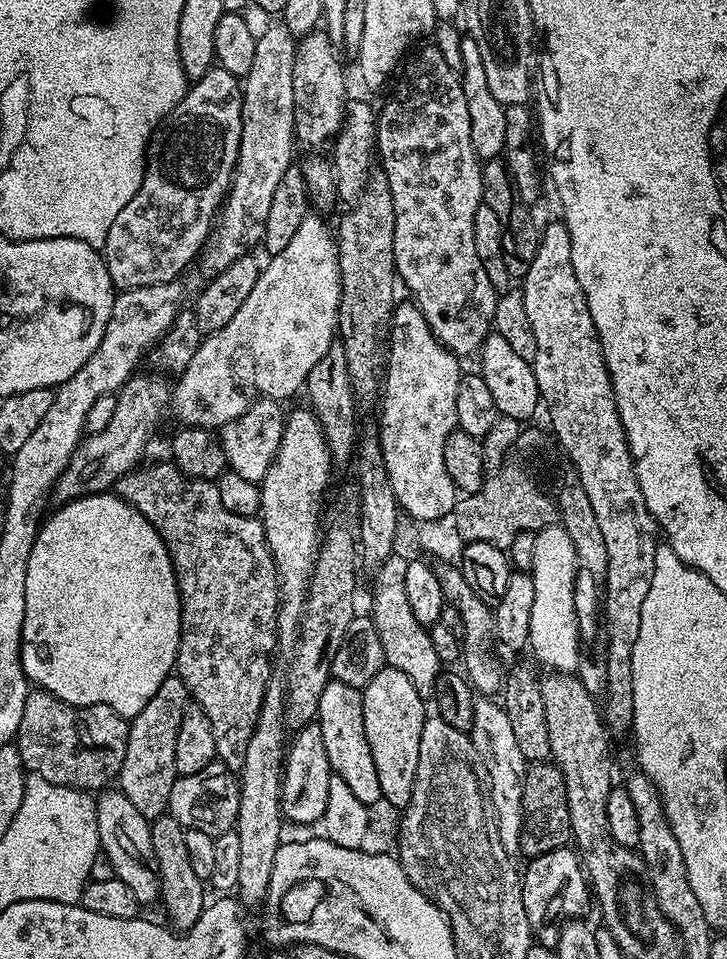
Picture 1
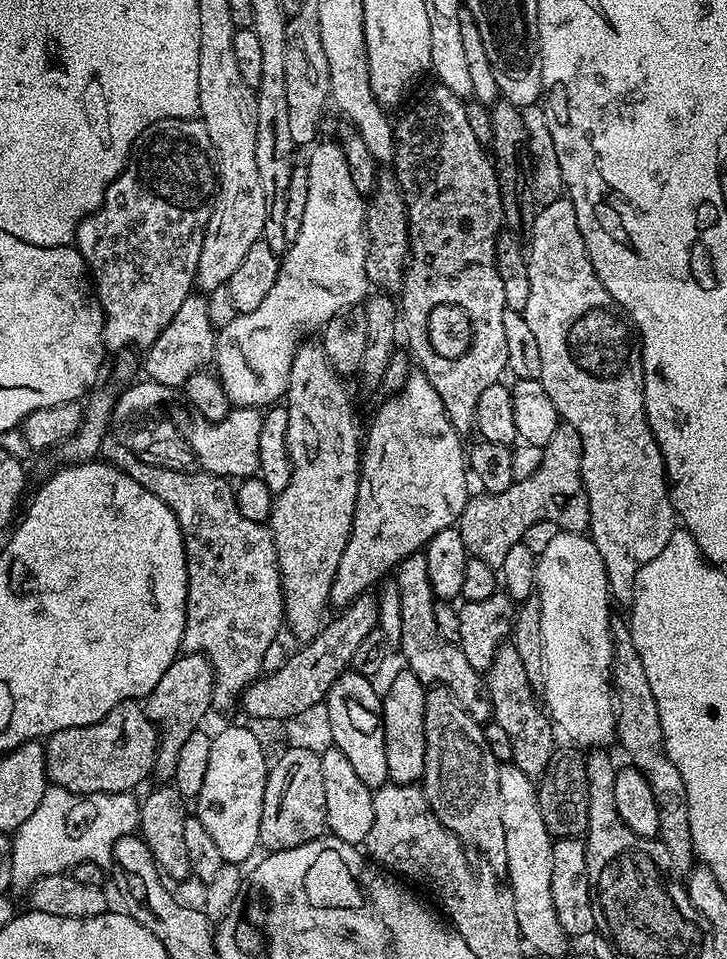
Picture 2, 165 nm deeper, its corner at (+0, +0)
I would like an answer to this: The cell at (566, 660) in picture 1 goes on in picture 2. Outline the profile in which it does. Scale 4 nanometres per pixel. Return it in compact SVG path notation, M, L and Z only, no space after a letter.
M563 530L554 537L542 550L536 562L536 587L535 595L540 597L541 602L541 628L542 628L542 677L544 676L544 696L542 692L542 704L546 709L551 723L557 729L560 728L572 740L577 740L580 744L592 744L588 746L608 746L612 744L616 734L616 701L614 699L614 689L612 687L612 631L610 622L612 616L608 612L610 605L610 589L608 587L608 575L606 566L602 562L602 554L598 554L598 546L593 542L591 535L578 532L565 532Z

